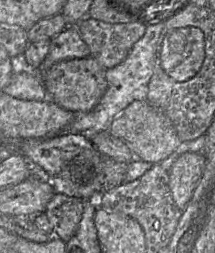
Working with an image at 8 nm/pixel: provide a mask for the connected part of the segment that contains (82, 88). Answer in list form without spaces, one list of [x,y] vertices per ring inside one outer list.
[[[90,56],[59,61],[42,67],[38,74],[49,100],[71,112],[88,112],[99,103],[107,89],[106,70]]]

